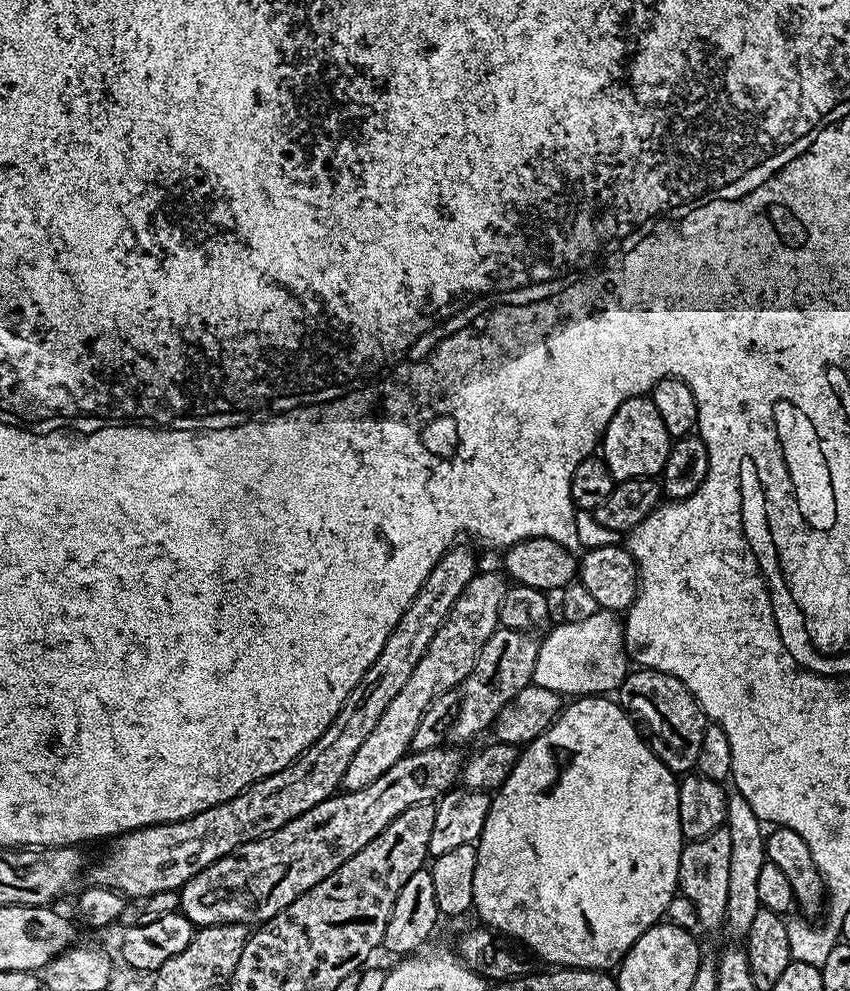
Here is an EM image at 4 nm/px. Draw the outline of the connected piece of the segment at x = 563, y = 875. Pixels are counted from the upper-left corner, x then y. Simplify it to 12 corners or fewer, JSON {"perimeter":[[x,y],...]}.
{"perimeter":[[604,694],[495,789],[474,912],[607,969],[667,913],[677,773]]}

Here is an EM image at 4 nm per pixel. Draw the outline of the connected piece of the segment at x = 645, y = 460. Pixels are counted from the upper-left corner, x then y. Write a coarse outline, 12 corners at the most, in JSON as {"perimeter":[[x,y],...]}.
{"perimeter":[[654,402],[614,410],[602,459],[617,482],[664,471],[672,442]]}

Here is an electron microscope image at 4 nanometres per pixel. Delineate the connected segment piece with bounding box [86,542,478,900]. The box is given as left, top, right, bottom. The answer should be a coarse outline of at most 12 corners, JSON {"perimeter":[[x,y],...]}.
{"perimeter":[[438,558],[326,730],[185,820],[121,832],[91,883],[175,892],[337,795],[346,766],[478,571]]}

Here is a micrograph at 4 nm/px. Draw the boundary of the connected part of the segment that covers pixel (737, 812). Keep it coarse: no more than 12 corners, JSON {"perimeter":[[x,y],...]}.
{"perimeter":[[728,792],[730,890],[724,924],[744,938],[761,909],[766,828]]}

